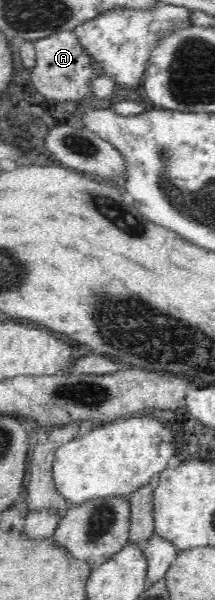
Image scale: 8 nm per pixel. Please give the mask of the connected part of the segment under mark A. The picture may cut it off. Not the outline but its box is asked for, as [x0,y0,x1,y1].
[30,30,100,102]

